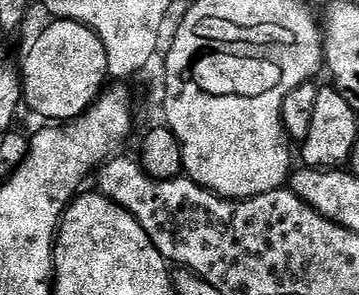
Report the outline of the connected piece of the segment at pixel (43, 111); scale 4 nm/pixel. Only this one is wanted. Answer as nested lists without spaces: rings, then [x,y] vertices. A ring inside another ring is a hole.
[[[74,20],[51,21],[40,36],[33,42],[28,54],[24,58],[24,64],[20,66],[22,73],[22,93],[25,107],[48,122],[69,122],[75,117],[81,116],[93,105],[101,95],[105,80],[108,80],[107,51],[99,36],[88,27]]]

